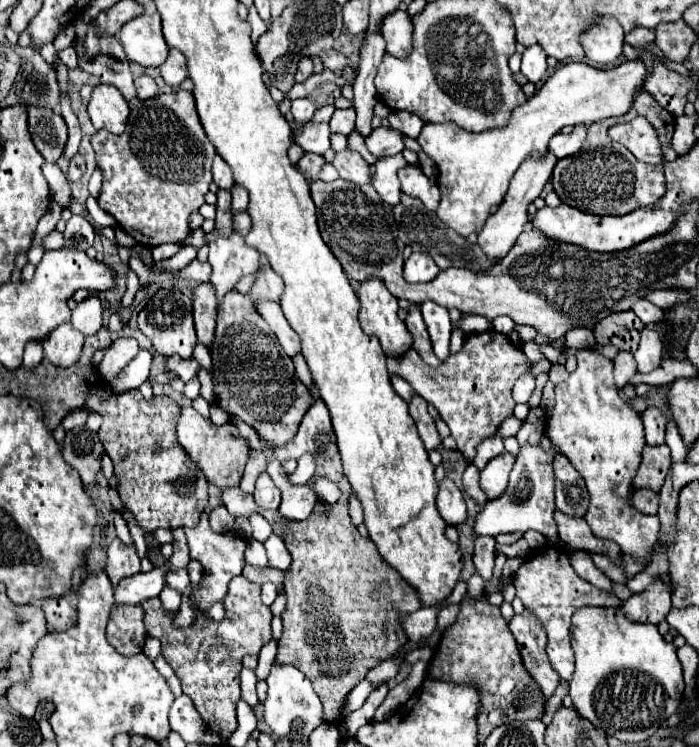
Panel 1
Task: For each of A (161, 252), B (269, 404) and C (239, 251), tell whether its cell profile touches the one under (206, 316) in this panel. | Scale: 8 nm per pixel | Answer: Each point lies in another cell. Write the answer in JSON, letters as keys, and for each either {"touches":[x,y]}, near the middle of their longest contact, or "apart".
{"A":"apart","B":{"touches":[215,324]},"C":{"touches":[214,291]}}

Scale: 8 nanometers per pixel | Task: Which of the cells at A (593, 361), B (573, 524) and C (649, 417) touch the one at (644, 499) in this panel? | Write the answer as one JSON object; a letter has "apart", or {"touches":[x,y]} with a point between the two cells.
{"A":{"touches":[635,508]},"B":"apart","C":"apart"}

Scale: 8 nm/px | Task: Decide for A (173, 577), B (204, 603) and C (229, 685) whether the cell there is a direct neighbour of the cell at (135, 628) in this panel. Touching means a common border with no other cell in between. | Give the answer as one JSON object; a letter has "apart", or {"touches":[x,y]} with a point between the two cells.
{"A":"apart","B":"apart","C":{"touches":[144,619]}}

